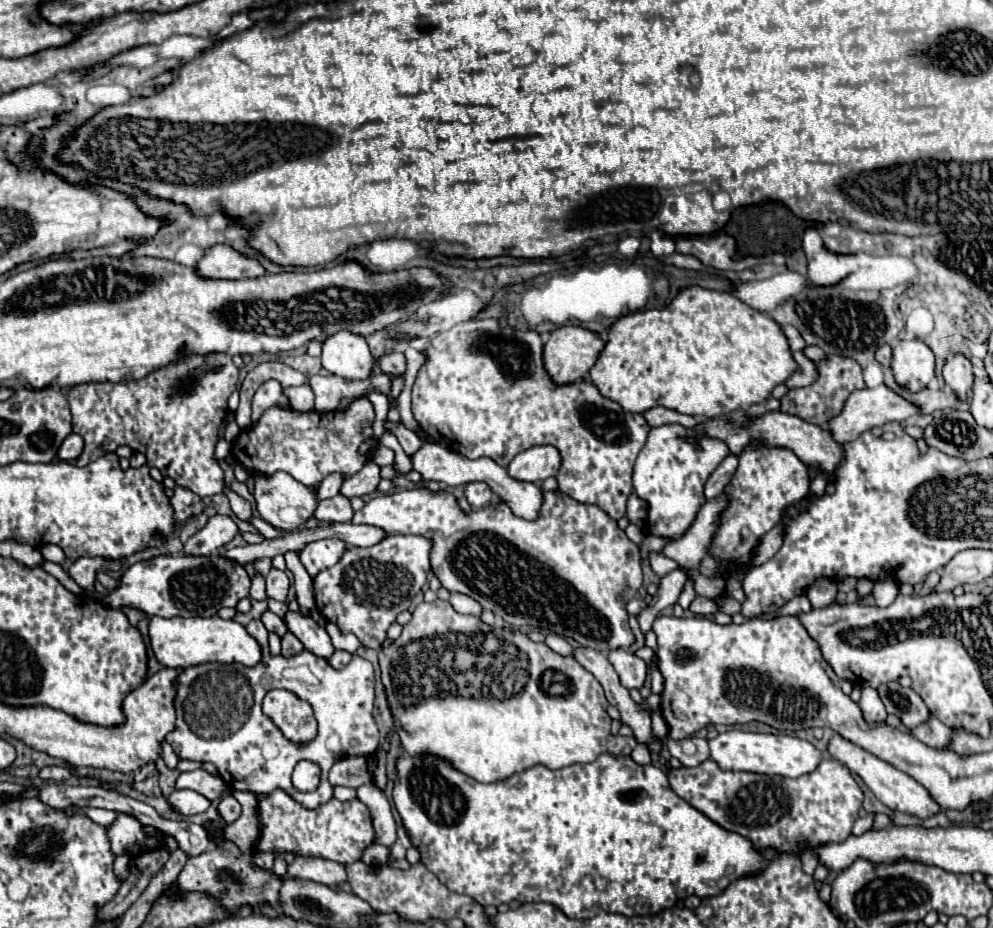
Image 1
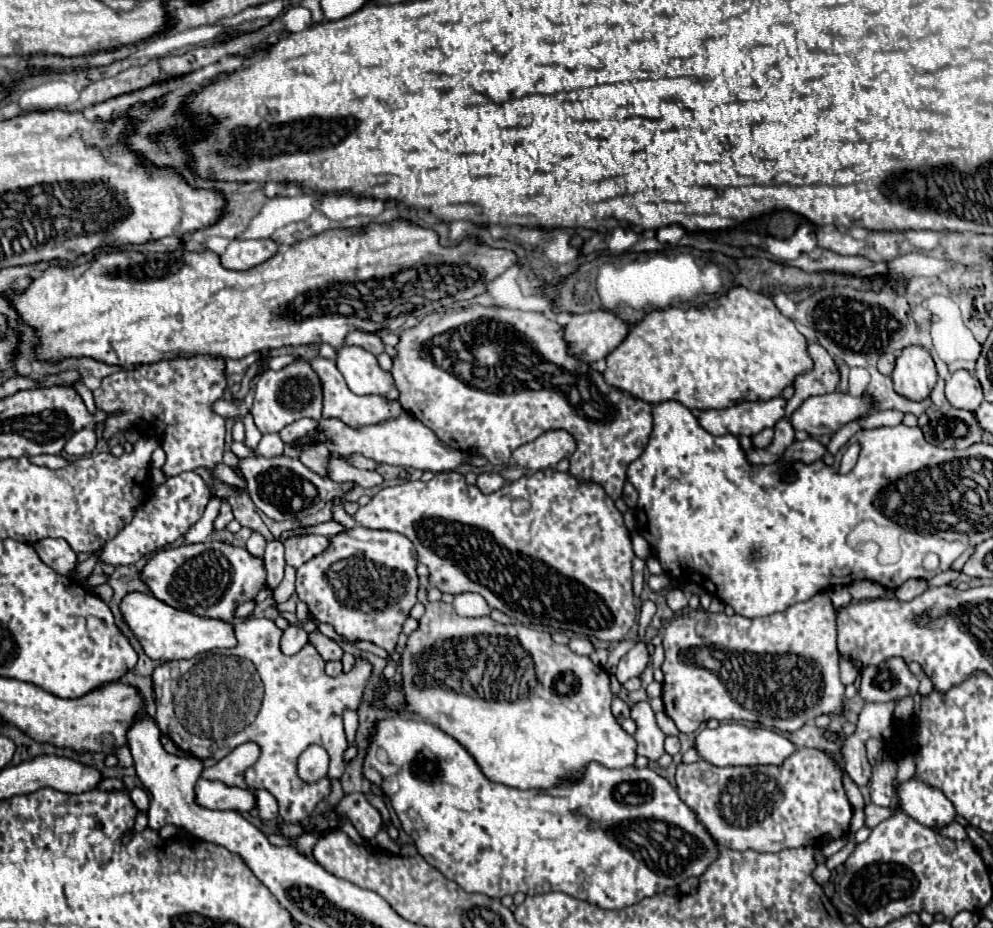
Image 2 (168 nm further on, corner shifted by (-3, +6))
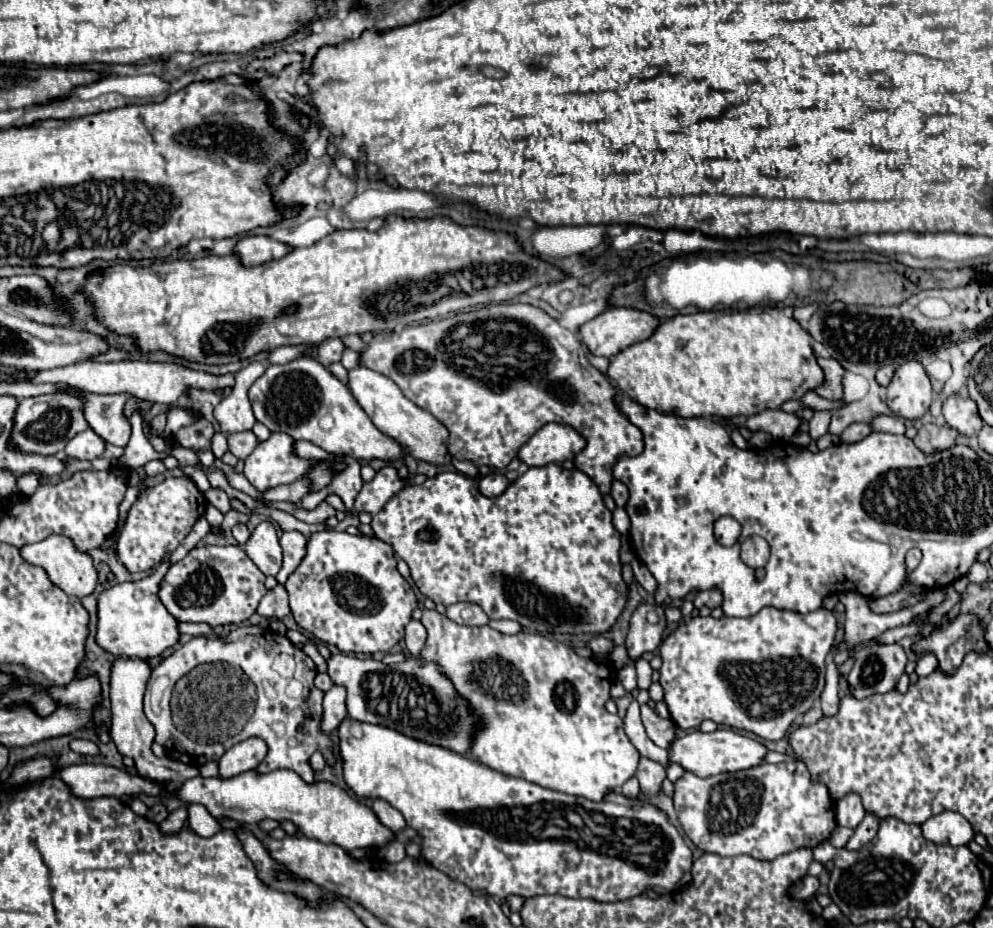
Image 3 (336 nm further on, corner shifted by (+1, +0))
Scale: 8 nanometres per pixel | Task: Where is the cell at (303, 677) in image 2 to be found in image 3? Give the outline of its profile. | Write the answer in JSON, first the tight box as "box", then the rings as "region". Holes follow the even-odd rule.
{"box":[145,626,333,782],"region":[[[239,626],[225,636],[197,636],[175,648],[169,656],[165,656],[151,674],[145,692],[145,716],[155,728],[155,742],[159,742],[169,758],[181,760],[191,766],[203,766],[211,760],[219,760],[233,744],[257,736],[263,738],[269,746],[265,760],[259,764],[257,772],[273,772],[279,768],[287,768],[297,772],[305,782],[315,782],[313,768],[309,758],[315,750],[321,750],[325,760],[333,764],[331,754],[331,738],[319,730],[321,722],[321,702],[323,692],[315,688],[315,664],[303,654],[297,646],[293,646],[287,636],[279,636],[261,626]],[[277,652],[293,654],[297,662],[297,670],[293,678],[281,678],[273,668],[273,660]]]}

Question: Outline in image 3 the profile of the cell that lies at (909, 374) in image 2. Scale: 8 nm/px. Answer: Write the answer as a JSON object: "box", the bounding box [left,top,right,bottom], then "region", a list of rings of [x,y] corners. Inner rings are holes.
{"box":[887,360,931,420],"region":[[[915,360],[899,366],[887,386],[887,406],[893,414],[905,420],[919,420],[929,412],[929,404],[931,382],[925,368]]]}

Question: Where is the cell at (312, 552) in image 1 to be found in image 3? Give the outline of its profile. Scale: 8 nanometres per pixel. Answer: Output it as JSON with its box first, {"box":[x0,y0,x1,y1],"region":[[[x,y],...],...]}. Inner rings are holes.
{"box":[275,532,307,584],"region":[[[283,532],[279,542],[281,542],[281,548],[283,548],[283,568],[281,568],[281,572],[275,578],[277,578],[279,584],[283,584],[289,578],[289,574],[303,560],[307,538],[301,532]]]}

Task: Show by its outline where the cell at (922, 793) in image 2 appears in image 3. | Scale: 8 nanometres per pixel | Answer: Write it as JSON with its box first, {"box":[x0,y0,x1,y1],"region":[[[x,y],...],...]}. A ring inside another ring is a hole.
{"box":[921,812,975,846],"region":[[[943,812],[929,818],[921,824],[921,830],[927,840],[935,844],[949,844],[949,846],[967,846],[975,838],[973,826],[965,822],[965,818],[957,812]]]}

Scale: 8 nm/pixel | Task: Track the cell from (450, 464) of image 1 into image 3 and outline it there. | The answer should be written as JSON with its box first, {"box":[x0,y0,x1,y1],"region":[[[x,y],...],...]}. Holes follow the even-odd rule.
{"box":[249,358,403,462],"region":[[[297,358],[289,364],[269,364],[263,376],[249,388],[249,400],[255,418],[271,432],[287,432],[295,440],[313,442],[331,454],[345,454],[359,462],[369,462],[373,458],[397,460],[403,454],[403,448],[395,440],[375,428],[351,390],[313,358]]]}

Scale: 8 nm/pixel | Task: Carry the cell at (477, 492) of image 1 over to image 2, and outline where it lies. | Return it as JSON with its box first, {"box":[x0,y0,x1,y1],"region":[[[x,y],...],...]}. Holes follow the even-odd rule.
{"box":[477,472,503,494],"region":[[[483,472],[477,476],[477,488],[483,492],[483,494],[491,494],[495,490],[499,490],[503,486],[503,476],[497,474],[497,472]]]}

